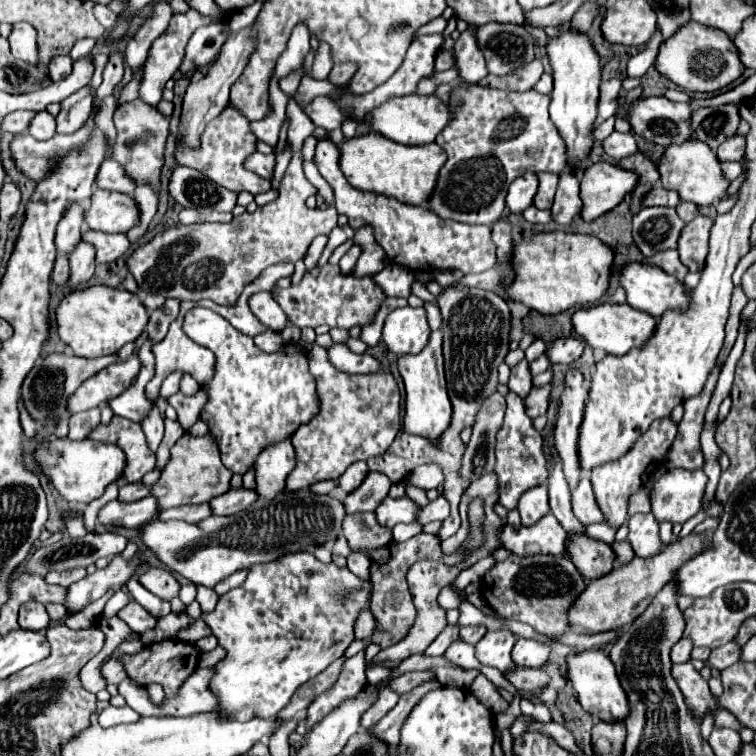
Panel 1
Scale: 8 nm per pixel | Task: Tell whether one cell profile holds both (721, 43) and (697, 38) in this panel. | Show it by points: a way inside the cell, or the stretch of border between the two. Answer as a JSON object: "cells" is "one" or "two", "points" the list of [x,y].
{"cells":"one","points":[[709,41]]}

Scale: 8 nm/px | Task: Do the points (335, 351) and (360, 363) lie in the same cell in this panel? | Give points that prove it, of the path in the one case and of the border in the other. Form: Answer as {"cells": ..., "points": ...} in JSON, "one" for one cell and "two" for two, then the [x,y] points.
{"cells":"one","points":[[350,364]]}

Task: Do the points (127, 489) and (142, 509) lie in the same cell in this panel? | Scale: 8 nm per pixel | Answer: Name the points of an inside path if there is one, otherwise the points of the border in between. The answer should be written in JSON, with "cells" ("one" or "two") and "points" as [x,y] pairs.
{"cells":"two","points":[[118,499],[121,502],[131,503],[136,502],[137,500],[142,500],[143,498],[146,498],[147,496],[151,495]]}

